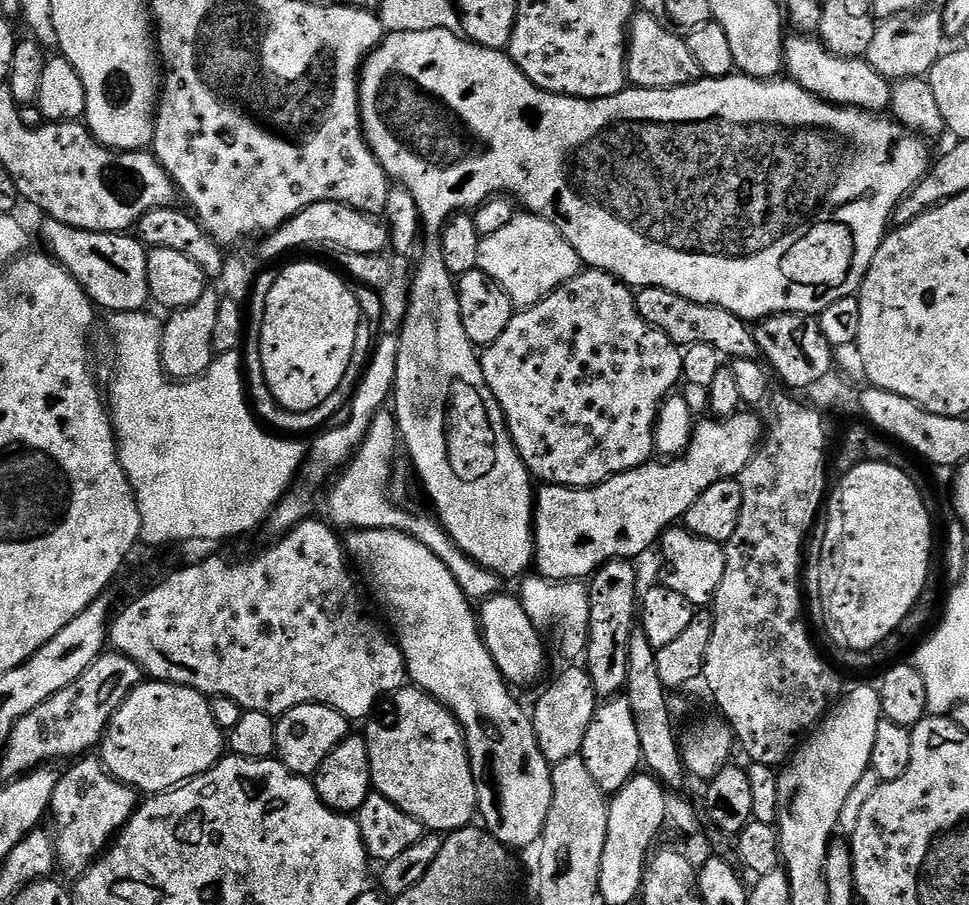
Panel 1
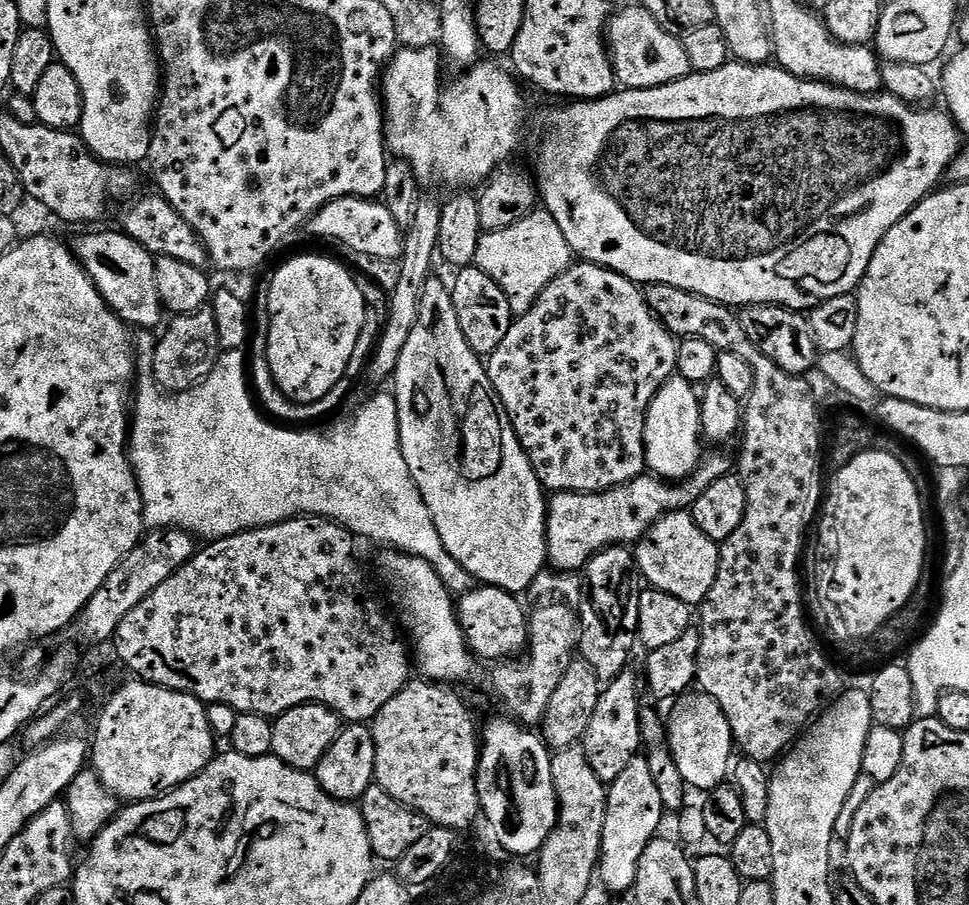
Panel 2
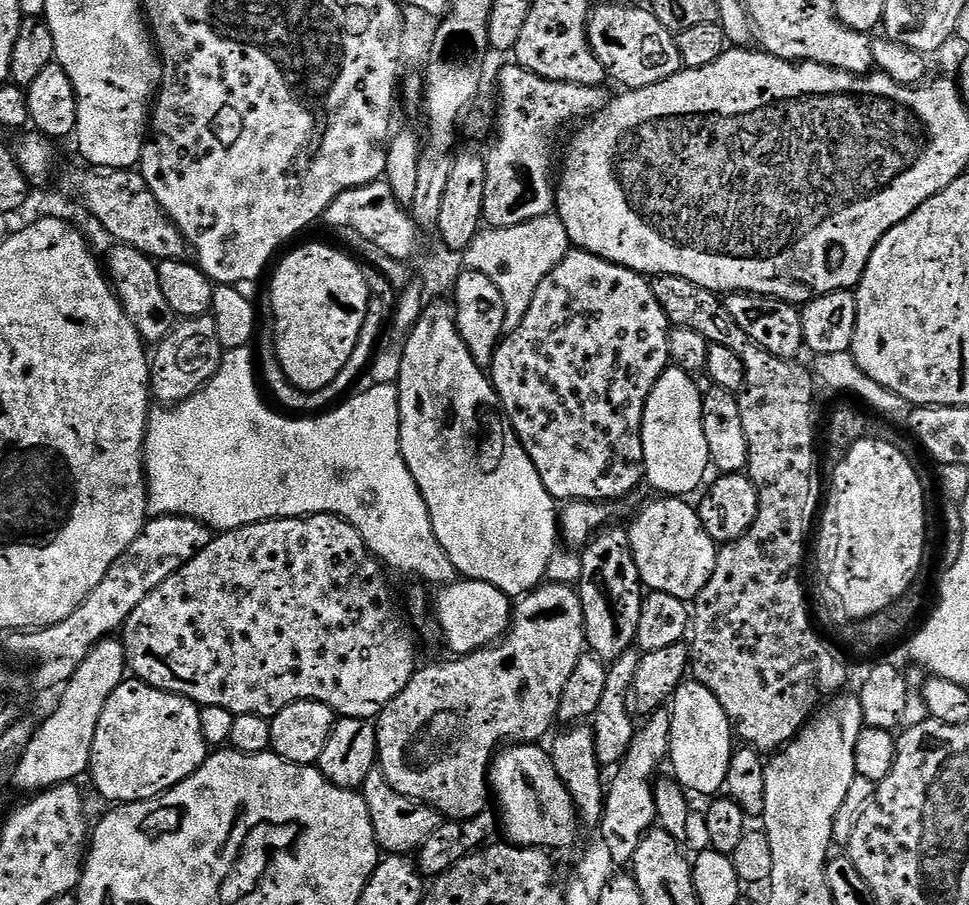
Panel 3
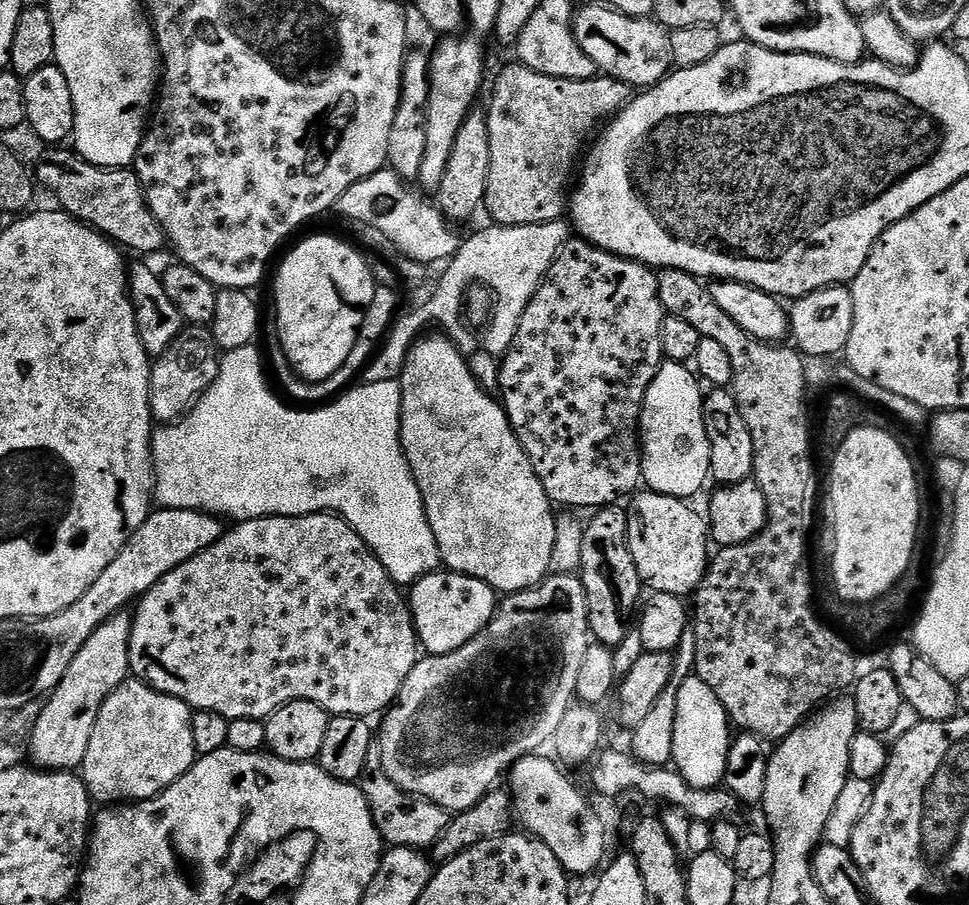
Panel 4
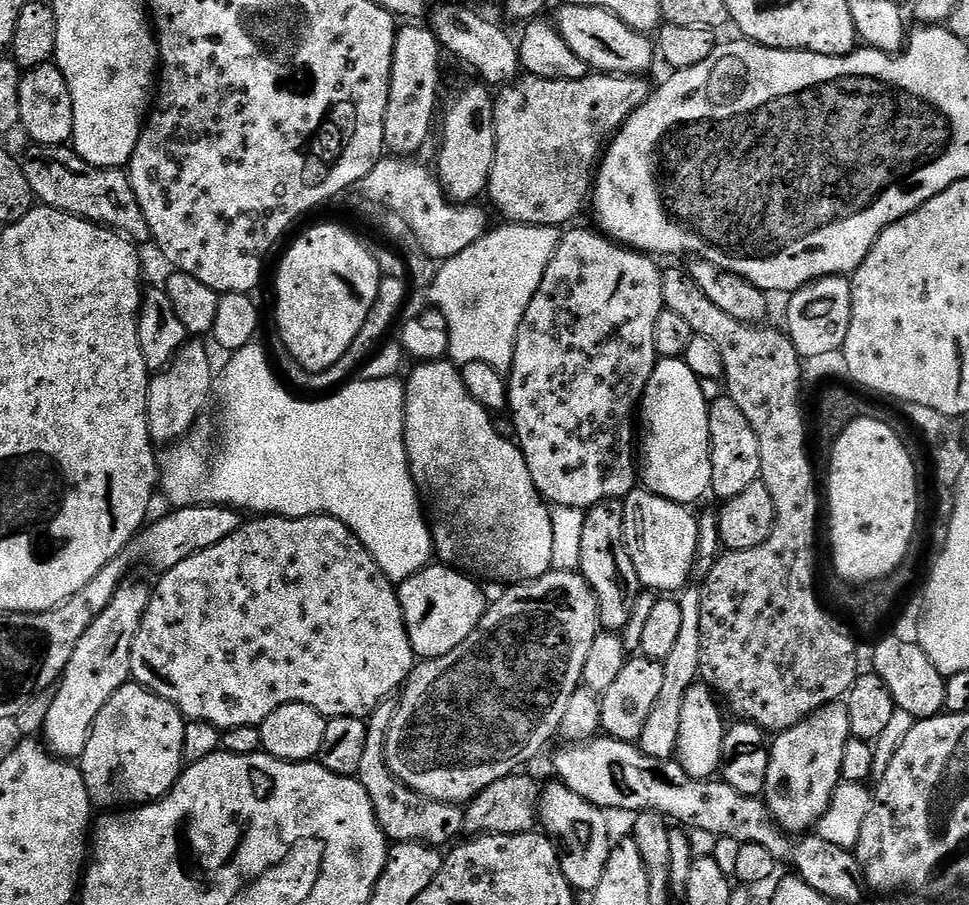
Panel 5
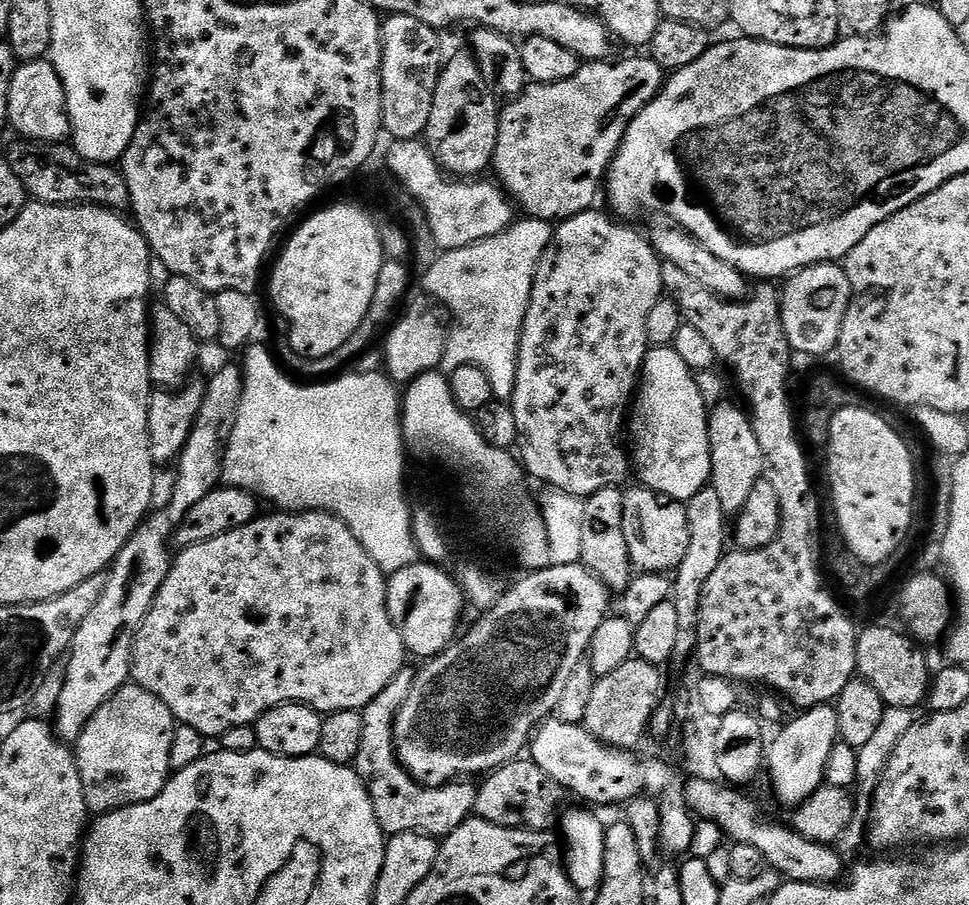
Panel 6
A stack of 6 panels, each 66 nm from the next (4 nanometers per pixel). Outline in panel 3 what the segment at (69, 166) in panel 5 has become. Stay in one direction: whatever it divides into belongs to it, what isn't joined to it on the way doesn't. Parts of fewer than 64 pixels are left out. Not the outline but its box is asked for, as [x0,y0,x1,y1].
[72,168,189,261]

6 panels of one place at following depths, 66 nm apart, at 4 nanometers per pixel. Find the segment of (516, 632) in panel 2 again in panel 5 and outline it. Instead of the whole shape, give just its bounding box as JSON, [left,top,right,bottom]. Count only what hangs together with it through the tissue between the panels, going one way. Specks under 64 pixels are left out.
[399,562,486,661]

